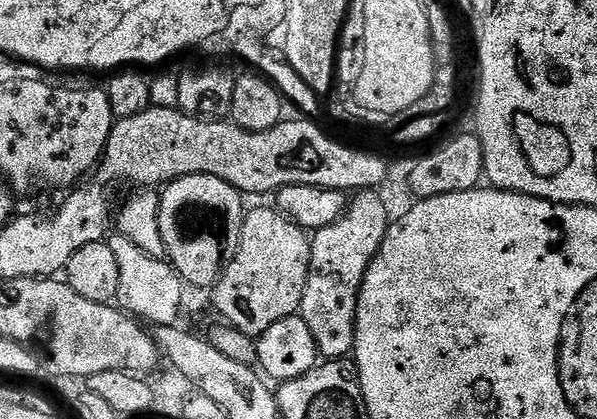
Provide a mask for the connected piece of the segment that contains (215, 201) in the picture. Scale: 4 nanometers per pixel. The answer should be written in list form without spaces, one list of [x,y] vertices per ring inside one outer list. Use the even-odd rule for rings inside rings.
[[[188,175],[187,177],[179,177],[173,183],[164,184],[160,196],[159,229],[163,233],[163,245],[168,262],[173,264],[175,270],[181,274],[182,280],[190,288],[212,288],[221,278],[227,257],[232,257],[239,249],[239,241],[247,214],[247,206],[245,207],[244,203],[246,200],[243,198],[242,192],[236,191],[232,185],[219,177]]]

